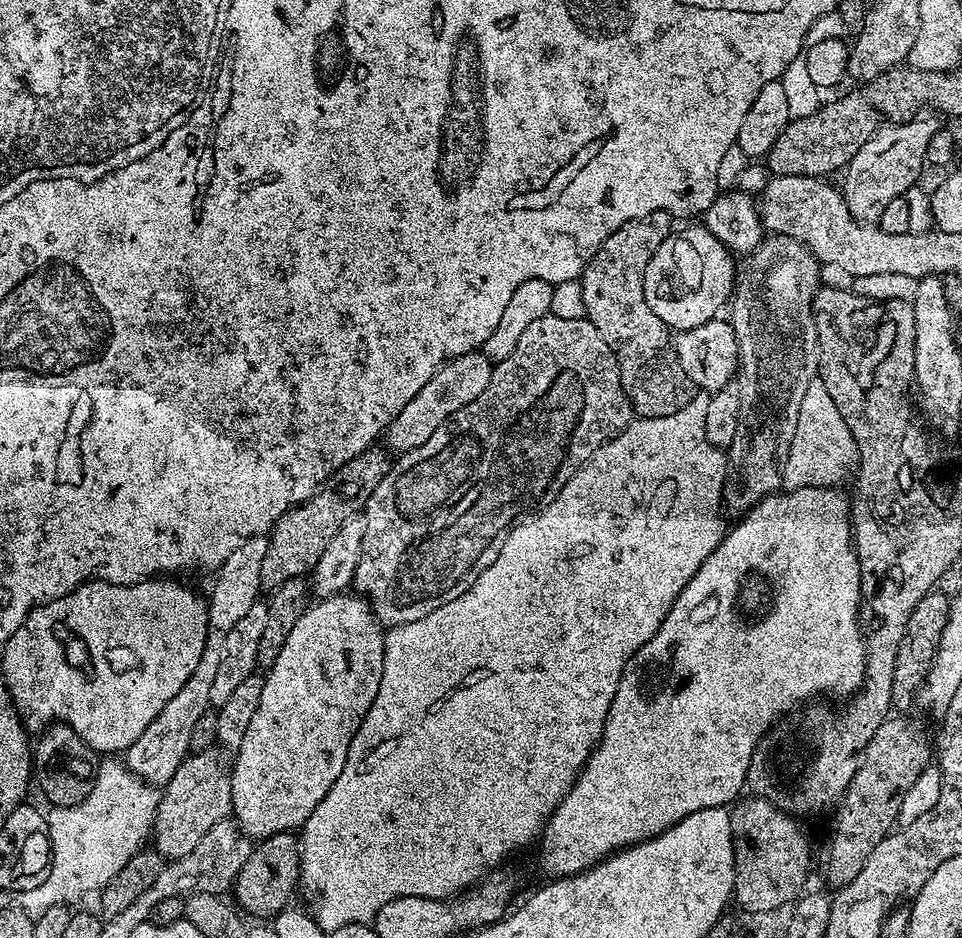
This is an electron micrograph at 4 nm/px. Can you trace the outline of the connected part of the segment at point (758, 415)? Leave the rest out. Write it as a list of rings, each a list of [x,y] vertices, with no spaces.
[[[775,234],[761,239],[754,259],[756,261],[749,266],[748,273],[739,277],[738,287],[730,301],[730,323],[736,335],[740,355],[740,409],[738,431],[734,433],[734,442],[726,449],[726,479],[722,500],[727,511],[729,508],[730,511],[736,512],[735,514],[749,512],[758,502],[773,495],[781,487],[782,465],[788,458],[788,450],[796,433],[802,398],[810,382],[818,376],[816,319],[812,313],[812,297],[822,284],[820,261],[808,249],[808,245],[789,236]]]

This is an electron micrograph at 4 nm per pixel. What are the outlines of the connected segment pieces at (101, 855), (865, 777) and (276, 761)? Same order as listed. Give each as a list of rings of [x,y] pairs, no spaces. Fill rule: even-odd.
[[[104,758],[94,772],[90,794],[73,808],[53,807],[47,813],[48,841],[56,840],[56,868],[50,864],[39,884],[21,894],[18,906],[27,916],[37,918],[51,907],[72,906],[83,896],[99,893],[110,878],[126,866],[126,862],[141,851],[144,839],[149,839],[156,823],[156,811],[161,793],[128,771],[119,759]]]
[[[887,717],[871,735],[857,759],[857,766],[847,790],[838,801],[832,845],[828,848],[828,884],[832,890],[846,887],[858,878],[874,846],[893,831],[896,799],[907,793],[916,778],[931,763],[934,748],[923,726],[911,717]]]
[[[356,594],[348,595],[330,596],[305,608],[264,676],[258,710],[254,710],[250,726],[246,726],[246,738],[242,738],[242,746],[234,754],[236,765],[230,768],[231,815],[245,837],[292,832],[306,823],[310,814],[314,814],[314,806],[326,798],[326,790],[330,790],[342,766],[346,766],[348,742],[354,738],[356,726],[363,722],[378,694],[386,632],[367,600]]]

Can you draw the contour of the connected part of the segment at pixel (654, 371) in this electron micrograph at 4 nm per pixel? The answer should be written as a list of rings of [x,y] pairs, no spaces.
[[[651,212],[649,216],[618,226],[618,230],[598,246],[578,281],[580,300],[584,303],[583,315],[596,327],[598,334],[606,338],[606,346],[610,346],[618,362],[620,381],[632,404],[632,411],[646,420],[682,410],[698,391],[674,363],[669,352],[670,329],[650,310],[643,292],[647,263],[659,244],[673,231],[672,224],[674,218],[670,213]]]

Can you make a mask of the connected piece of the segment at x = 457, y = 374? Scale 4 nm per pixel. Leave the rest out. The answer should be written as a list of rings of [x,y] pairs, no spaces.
[[[480,350],[467,352],[464,356],[458,356],[444,363],[432,375],[430,382],[426,382],[426,386],[422,386],[422,390],[418,390],[418,394],[410,398],[410,402],[406,402],[406,406],[402,406],[400,413],[388,424],[387,447],[393,453],[396,451],[396,454],[403,454],[413,452],[418,446],[422,446],[422,442],[426,442],[426,438],[430,438],[430,434],[434,434],[438,426],[442,426],[445,420],[458,410],[462,410],[462,406],[474,402],[474,398],[478,398],[478,394],[486,390],[492,377],[493,367],[493,361]]]

